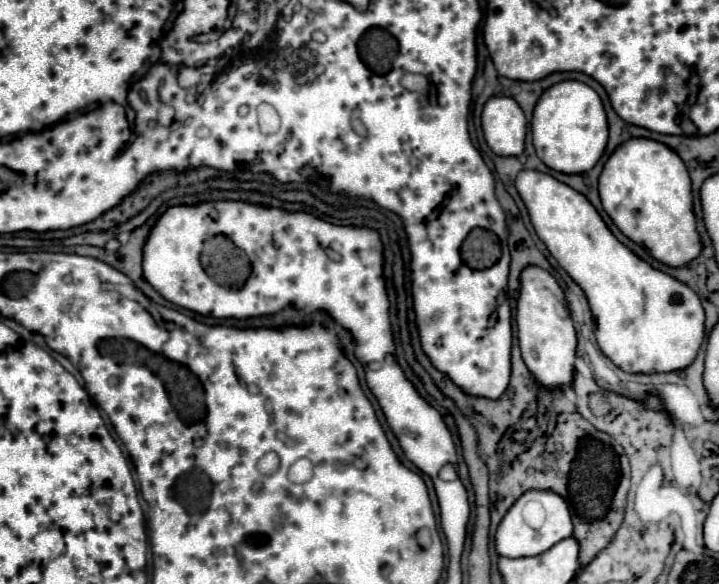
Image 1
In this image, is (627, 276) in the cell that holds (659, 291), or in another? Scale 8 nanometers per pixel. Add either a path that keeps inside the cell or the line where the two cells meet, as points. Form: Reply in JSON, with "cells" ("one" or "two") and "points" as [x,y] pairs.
{"cells":"one","points":[[644,281]]}

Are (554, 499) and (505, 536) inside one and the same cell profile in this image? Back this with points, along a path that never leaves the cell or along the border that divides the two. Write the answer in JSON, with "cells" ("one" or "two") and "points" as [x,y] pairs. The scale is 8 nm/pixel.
{"cells":"one","points":[[527,498],[516,512]]}

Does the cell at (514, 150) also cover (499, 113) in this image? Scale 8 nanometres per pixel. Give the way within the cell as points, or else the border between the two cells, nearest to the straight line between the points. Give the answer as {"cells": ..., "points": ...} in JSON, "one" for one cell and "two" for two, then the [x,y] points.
{"cells":"one","points":[[505,132]]}

